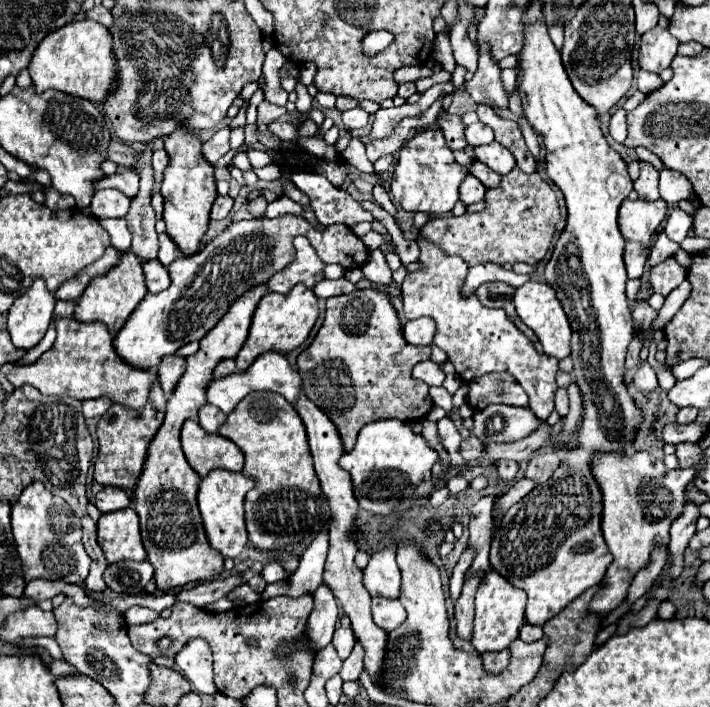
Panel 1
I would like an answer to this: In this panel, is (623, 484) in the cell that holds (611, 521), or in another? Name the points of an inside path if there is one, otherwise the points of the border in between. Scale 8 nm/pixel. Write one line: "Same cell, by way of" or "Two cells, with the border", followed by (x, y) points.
Same cell, by way of (622, 503)

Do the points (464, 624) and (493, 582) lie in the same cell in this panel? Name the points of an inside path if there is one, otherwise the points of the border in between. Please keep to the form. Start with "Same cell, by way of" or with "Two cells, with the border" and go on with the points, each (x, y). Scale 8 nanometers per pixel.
Two cells, with the border (470, 641), (475, 618), (475, 595), (481, 579), (486, 576), (487, 571)

